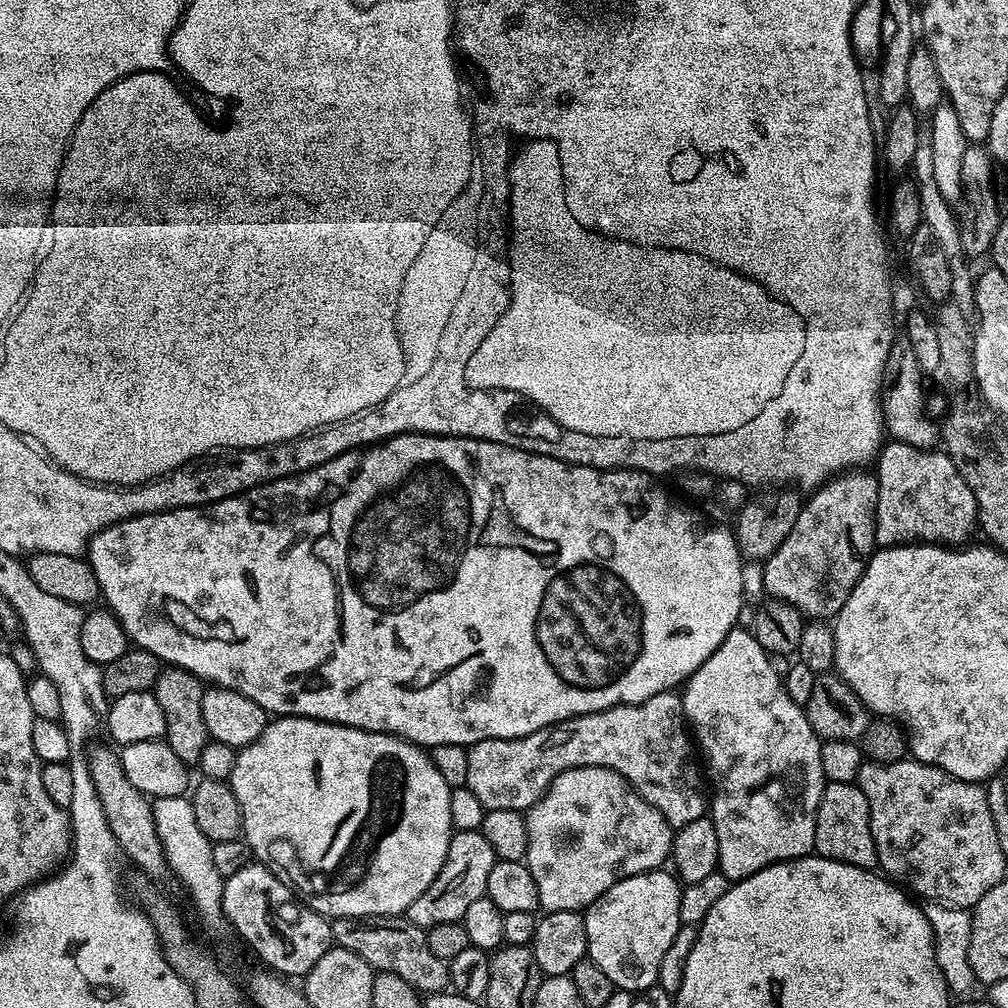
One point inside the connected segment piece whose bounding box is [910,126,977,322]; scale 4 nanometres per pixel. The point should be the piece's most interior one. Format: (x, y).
(937, 211)

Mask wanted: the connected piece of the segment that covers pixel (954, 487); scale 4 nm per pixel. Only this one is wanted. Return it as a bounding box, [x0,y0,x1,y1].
[874,442,977,546]

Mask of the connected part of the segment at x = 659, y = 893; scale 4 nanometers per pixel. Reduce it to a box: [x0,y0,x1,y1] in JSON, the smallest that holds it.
[583,870,682,993]

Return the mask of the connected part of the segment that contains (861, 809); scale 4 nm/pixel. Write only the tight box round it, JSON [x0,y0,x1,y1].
[814,783,877,870]

